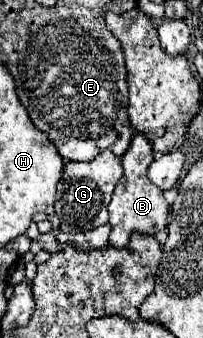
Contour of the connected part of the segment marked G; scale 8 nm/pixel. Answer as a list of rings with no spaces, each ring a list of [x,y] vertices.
[[[110,149],[98,153],[92,161],[70,161],[64,165],[64,175],[58,183],[56,193],[56,215],[60,219],[60,231],[64,233],[80,233],[90,231],[90,227],[108,223],[108,203],[112,191],[120,177],[124,175],[120,157],[116,157]]]

